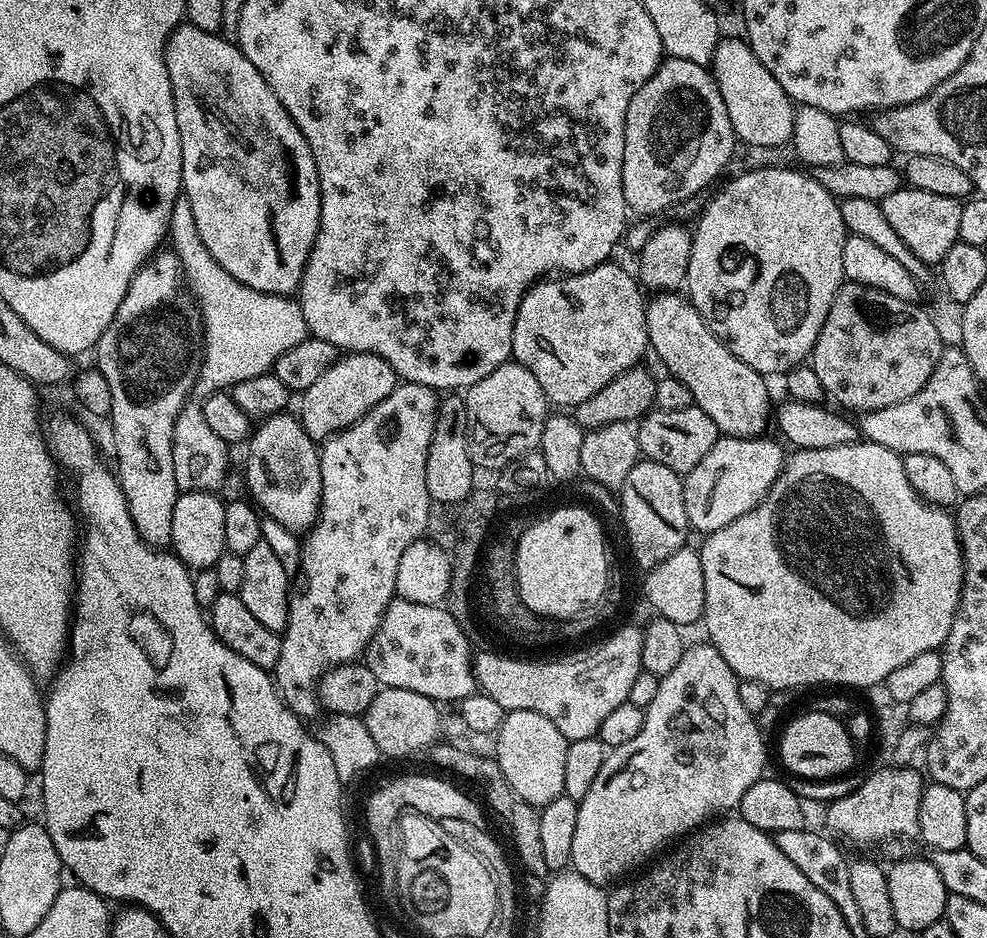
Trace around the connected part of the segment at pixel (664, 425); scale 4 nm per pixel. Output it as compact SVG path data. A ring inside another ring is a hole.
M695 406L686 410L662 410L656 408L640 417L636 428L636 437L643 459L662 462L662 466L670 466L670 470L686 474L710 454L714 442L721 437L714 421Z

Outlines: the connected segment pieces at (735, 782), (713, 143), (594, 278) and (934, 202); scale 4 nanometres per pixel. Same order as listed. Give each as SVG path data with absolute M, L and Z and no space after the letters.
M711 642L703 643L696 644L693 648L692 645L685 647L682 658L674 665L674 670L670 670L670 674L660 677L658 694L654 694L654 702L650 702L650 706L644 709L642 730L638 730L638 734L634 734L634 738L630 738L630 742L626 742L626 746L618 746L609 751L608 756L604 759L602 770L598 770L598 778L594 778L594 786L590 786L586 798L582 798L578 802L580 809L578 810L578 822L574 825L571 867L578 874L582 874L582 878L586 878L590 882L608 886L635 873L641 866L647 865L657 854L663 853L673 842L687 837L713 818L731 813L728 811L731 808L733 811L739 805L742 794L746 794L746 790L750 790L750 786L754 786L754 782L758 782L765 775L764 763L768 760L768 752L764 749L765 733L762 731L757 717L748 712L746 706L742 706L742 698L738 698L740 680L734 674L734 670L730 670L730 666L726 666L722 654L718 654L718 650Z
M668 56L661 60L658 70L646 82L646 86L642 86L642 90L638 90L638 94L634 94L634 98L630 98L630 106L626 110L626 126L624 127L624 157L622 158L622 194L628 203L629 213L638 215L640 218L648 218L644 216L652 216L655 212L664 212L667 208L683 205L685 202L691 201L692 196L696 196L728 163L732 160L732 151L738 148L738 141L735 130L730 126L730 114L726 114L726 102L722 102L722 94L718 90L716 80L713 78L711 71L705 65L698 62L686 62L686 58L674 58Z
M605 262L596 268L591 268L585 272L574 272L571 274L561 275L559 278L545 278L532 285L527 292L524 293L522 302L518 306L518 314L514 318L514 338L512 339L512 355L511 359L517 364L526 366L526 370L530 370L530 374L534 374L534 378L538 378L538 386L542 386L542 390L546 394L549 405L556 406L561 404L561 409L572 410L577 404L586 402L586 398L598 394L598 390L602 390L602 386L606 386L610 382L614 382L614 378L618 378L618 374L622 374L626 370L637 367L641 363L640 360L644 356L644 351L649 351L648 331L646 330L646 296L642 291L641 285L638 283L637 277L632 276L624 268L619 268L613 262Z
M902 186L894 190L894 194L890 194L885 200L879 201L879 205L895 233L926 265L939 265L940 261L946 258L946 250L950 250L950 246L954 246L960 239L958 225L962 219L962 203L954 198L946 198L946 194L930 194L930 190Z

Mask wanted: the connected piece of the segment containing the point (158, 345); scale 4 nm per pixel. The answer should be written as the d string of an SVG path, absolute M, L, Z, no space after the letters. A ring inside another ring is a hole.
M171 250L157 251L152 259L148 260L136 271L134 278L130 282L130 286L126 290L126 298L122 298L122 306L118 306L118 314L114 314L110 326L106 326L102 338L98 338L94 355L96 355L96 360L94 360L95 367L99 368L110 386L112 448L116 451L114 471L116 479L120 482L120 489L126 498L126 506L128 507L130 518L134 522L141 540L145 540L147 544L153 546L171 545L170 522L174 522L174 502L179 498L181 493L176 481L176 469L174 468L174 462L176 461L174 426L176 425L178 414L182 411L184 405L189 403L191 396L188 395L191 394L192 388L194 392L194 389L197 387L200 378L200 363L204 360L204 326L200 319L200 307L196 305L196 299L192 297L191 292L188 290L186 277L180 265L180 258L175 252Z

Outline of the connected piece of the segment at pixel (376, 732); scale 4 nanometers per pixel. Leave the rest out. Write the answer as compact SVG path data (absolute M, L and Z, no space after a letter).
M381 687L374 702L370 702L364 711L362 719L366 730L370 730L374 746L378 746L381 757L412 756L415 752L423 753L437 743L442 726L440 728L440 712L436 708L439 708L437 701L422 694L414 694L414 690Z

